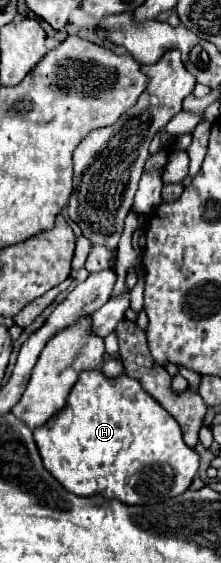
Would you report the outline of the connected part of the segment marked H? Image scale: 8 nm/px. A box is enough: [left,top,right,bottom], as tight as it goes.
[33,369,199,505]

